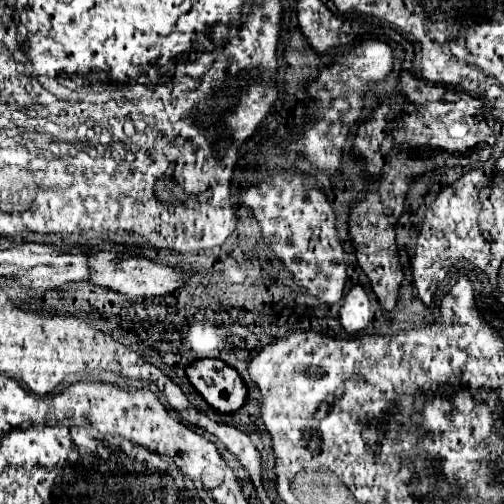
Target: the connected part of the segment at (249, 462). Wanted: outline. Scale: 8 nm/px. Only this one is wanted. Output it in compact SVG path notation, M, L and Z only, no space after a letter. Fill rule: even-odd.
M247 442L247 448L243 448L243 452L247 452L247 454L243 454L245 470L251 474L251 480L253 480L255 488L261 490L263 495L266 494L266 490L263 488L263 484L261 484L261 454L259 454L259 450L253 444Z

